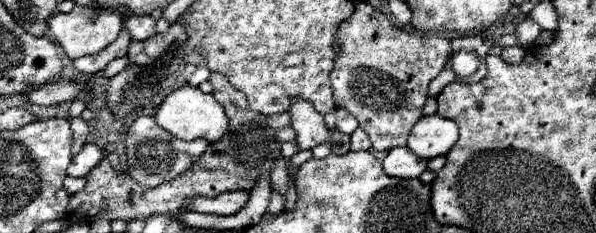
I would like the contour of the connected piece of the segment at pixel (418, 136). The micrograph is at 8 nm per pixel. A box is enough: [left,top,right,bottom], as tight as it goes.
[409,115,459,159]

